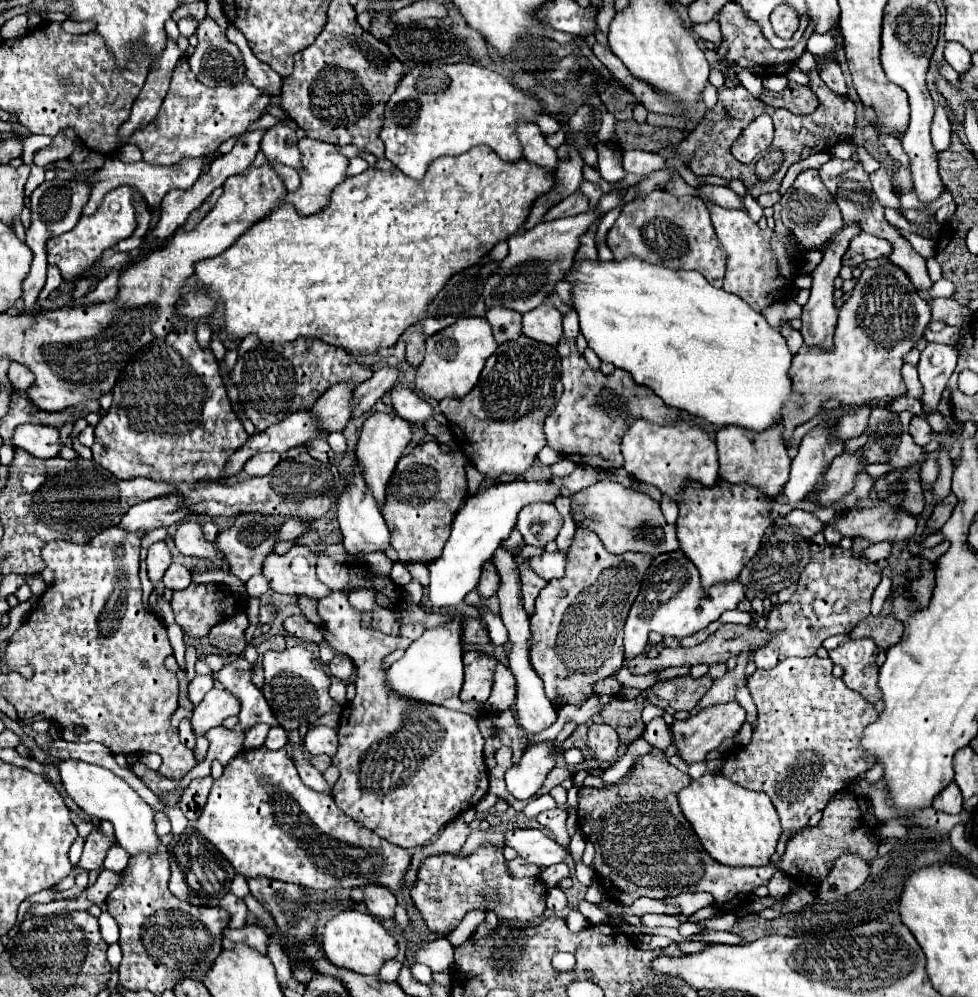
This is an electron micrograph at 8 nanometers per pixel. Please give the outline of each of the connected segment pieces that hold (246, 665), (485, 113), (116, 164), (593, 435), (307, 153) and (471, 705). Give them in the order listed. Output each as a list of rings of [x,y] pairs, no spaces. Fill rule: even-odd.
[[[238,654],[234,660],[228,660],[226,666],[216,672],[216,680],[240,700],[242,710],[238,720],[244,732],[248,732],[258,722],[266,722],[270,726],[278,724],[260,688],[252,684],[252,664],[242,654]]]
[[[458,62],[458,64],[422,64],[410,70],[402,82],[398,84],[394,96],[390,96],[384,112],[384,126],[380,132],[380,138],[386,146],[386,158],[396,164],[398,170],[402,170],[406,176],[422,180],[426,174],[426,168],[432,160],[440,156],[456,156],[464,154],[474,146],[486,144],[490,146],[502,160],[506,162],[518,162],[522,160],[522,144],[516,134],[516,126],[522,122],[534,122],[536,116],[542,114],[540,102],[522,90],[518,90],[512,82],[508,82],[504,76],[500,76],[494,70],[470,64],[470,62]]]
[[[210,152],[210,154],[200,156],[200,158],[182,158],[180,162],[170,164],[170,166],[150,164],[150,162],[144,162],[144,160],[134,162],[134,164],[124,164],[124,162],[120,162],[118,158],[108,158],[108,160],[104,162],[104,166],[90,178],[90,182],[92,182],[92,194],[90,194],[89,200],[86,206],[84,206],[84,210],[82,210],[82,214],[90,214],[90,208],[92,208],[92,214],[94,214],[94,212],[98,210],[98,206],[100,206],[104,196],[123,184],[132,186],[132,188],[136,188],[140,194],[144,194],[144,198],[146,198],[150,210],[154,210],[154,208],[160,204],[160,200],[164,198],[166,192],[170,192],[170,190],[174,190],[174,188],[178,188],[178,190],[190,188],[190,184],[194,184],[194,180],[198,180],[198,176],[202,174],[204,164],[212,164],[218,156],[220,156],[220,154]]]
[[[562,336],[556,352],[562,358],[562,384],[564,394],[560,396],[554,412],[546,418],[544,432],[548,446],[560,452],[564,458],[576,464],[590,464],[602,470],[620,468],[620,438],[636,420],[648,420],[652,424],[674,424],[680,420],[680,412],[670,408],[650,390],[632,380],[630,372],[616,368],[604,376],[600,370],[592,370],[584,356],[578,352],[576,342]]]
[[[308,136],[300,140],[298,148],[300,148],[300,154],[302,154],[302,164],[304,164],[304,168],[300,172],[302,184],[294,194],[286,194],[286,202],[294,204],[300,214],[316,214],[316,212],[326,208],[326,204],[330,202],[330,196],[332,196],[332,190],[340,182],[344,182],[350,158],[340,154],[338,144],[328,144],[328,142],[322,142],[322,140],[308,138]]]
[[[430,628],[418,640],[414,640],[406,654],[386,670],[386,686],[400,698],[410,698],[426,704],[438,704],[450,710],[459,710],[474,717],[484,712],[484,705],[476,702],[460,702],[458,694],[462,688],[462,640],[458,628]]]

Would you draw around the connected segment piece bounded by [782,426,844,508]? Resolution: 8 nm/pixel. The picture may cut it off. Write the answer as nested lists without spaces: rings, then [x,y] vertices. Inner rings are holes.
[[[818,426],[814,428],[812,432],[808,432],[804,438],[802,438],[802,444],[798,448],[798,454],[792,458],[792,472],[790,472],[790,480],[786,484],[786,488],[782,490],[782,496],[786,500],[786,504],[790,504],[792,508],[804,500],[806,496],[810,494],[820,494],[822,492],[822,480],[824,480],[824,474],[832,462],[834,456],[838,456],[842,450],[844,450],[844,444],[842,442],[832,442],[830,436],[832,436],[834,428],[826,428],[826,426]]]

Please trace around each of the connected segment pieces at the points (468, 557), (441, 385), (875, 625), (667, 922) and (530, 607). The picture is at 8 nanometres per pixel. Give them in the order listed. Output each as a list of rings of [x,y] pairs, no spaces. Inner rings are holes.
[[[506,482],[490,486],[478,494],[468,496],[466,504],[460,508],[452,522],[452,534],[444,546],[444,552],[438,560],[430,562],[430,584],[428,584],[428,600],[432,608],[444,610],[462,602],[462,598],[478,584],[484,562],[488,562],[498,546],[510,536],[510,530],[516,526],[516,516],[522,506],[534,500],[552,502],[560,494],[560,488],[554,484],[542,486],[540,482]]]
[[[462,318],[456,324],[436,332],[426,340],[426,354],[420,366],[416,368],[414,390],[434,400],[442,398],[462,398],[478,382],[478,376],[484,368],[484,362],[498,348],[492,328],[484,318]]]
[[[894,614],[876,616],[876,618],[868,616],[868,618],[860,620],[858,626],[854,626],[854,630],[850,632],[850,638],[870,638],[870,640],[874,640],[874,644],[878,648],[886,650],[900,642],[902,630],[904,630],[904,624],[900,620],[896,620]]]
[[[644,914],[640,916],[642,924],[648,924],[648,926],[678,926],[680,920],[672,918],[672,916],[664,916],[664,914]]]
[[[524,560],[518,564],[518,572],[520,572],[520,580],[522,580],[522,602],[524,602],[524,610],[528,614],[534,614],[534,600],[540,592],[542,586],[546,586],[546,580],[540,578],[532,568],[530,562]]]

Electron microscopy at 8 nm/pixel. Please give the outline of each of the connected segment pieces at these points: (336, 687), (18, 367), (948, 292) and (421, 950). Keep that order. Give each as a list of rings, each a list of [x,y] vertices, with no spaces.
[[[334,680],[330,686],[330,696],[338,702],[338,704],[346,704],[346,684],[344,682]]]
[[[12,362],[10,370],[8,370],[8,378],[12,388],[16,388],[18,392],[24,392],[32,382],[34,382],[34,374],[20,362]]]
[[[940,278],[938,282],[932,284],[930,292],[918,292],[918,294],[920,294],[924,300],[928,300],[928,298],[936,298],[936,296],[940,296],[940,298],[952,298],[952,296],[956,294],[956,288],[954,288],[954,284],[952,284],[950,280]]]
[[[432,938],[430,944],[416,948],[416,960],[430,966],[432,972],[450,970],[454,962],[454,946],[448,938]]]

